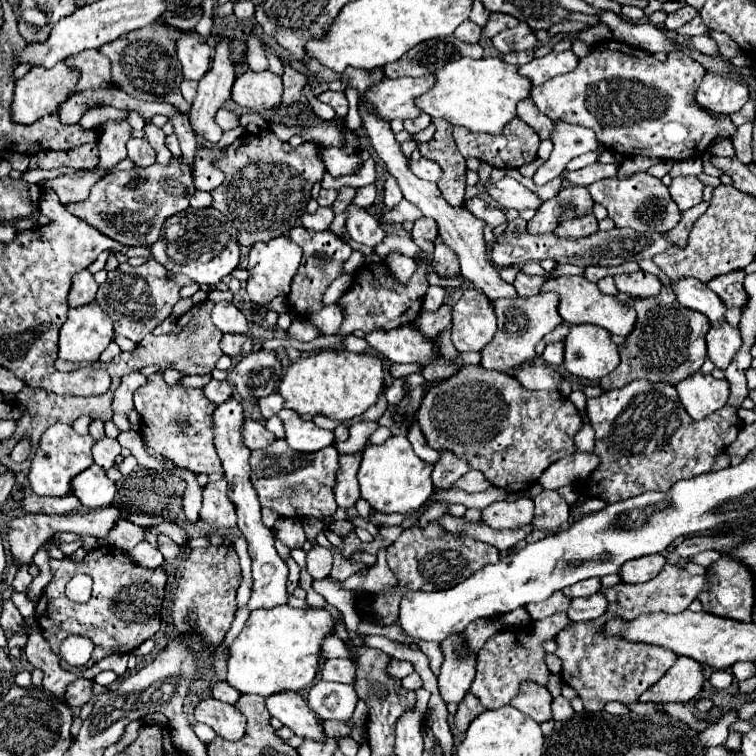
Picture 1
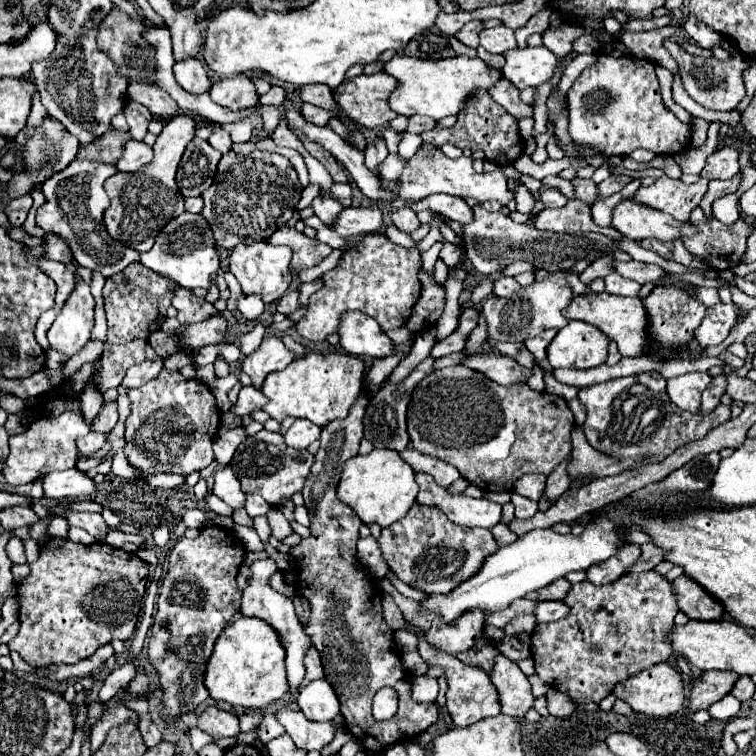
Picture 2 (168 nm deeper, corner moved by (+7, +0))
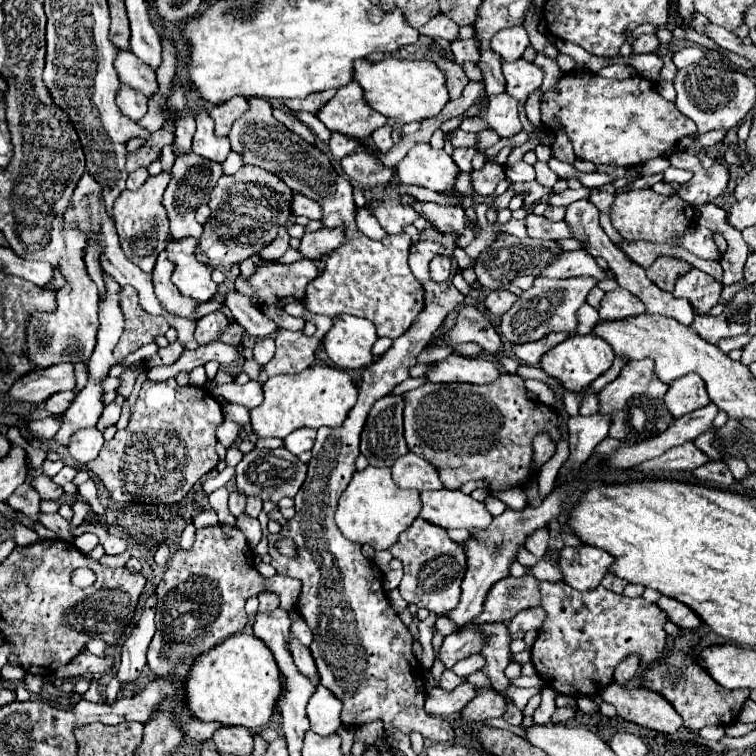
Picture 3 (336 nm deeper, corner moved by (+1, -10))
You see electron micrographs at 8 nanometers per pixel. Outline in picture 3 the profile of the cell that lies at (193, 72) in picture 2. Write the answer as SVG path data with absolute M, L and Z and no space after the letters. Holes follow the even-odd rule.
M200 109L196 117L196 133L192 141L192 151L204 159L224 163L226 157L230 155L230 141L228 137L216 137L214 135L214 121L208 117L204 109Z

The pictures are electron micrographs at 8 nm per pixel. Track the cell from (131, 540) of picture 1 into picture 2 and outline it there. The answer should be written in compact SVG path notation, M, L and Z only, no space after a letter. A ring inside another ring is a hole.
M62 513L62 515L66 515L70 519L70 525L86 529L98 541L104 541L106 535L108 535L108 531L110 531L110 527L104 521L102 513Z

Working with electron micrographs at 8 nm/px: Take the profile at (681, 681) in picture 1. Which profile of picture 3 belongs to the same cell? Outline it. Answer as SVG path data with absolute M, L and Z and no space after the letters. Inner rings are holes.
M610 683L600 697L616 707L616 715L632 721L640 727L672 735L682 727L682 717L662 699L662 695L646 689L628 689L618 683Z

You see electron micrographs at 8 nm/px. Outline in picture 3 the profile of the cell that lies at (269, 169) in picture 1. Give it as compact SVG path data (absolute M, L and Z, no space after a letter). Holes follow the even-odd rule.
M242 167L232 177L222 175L216 187L212 189L212 195L208 201L212 215L204 223L204 233L198 243L200 253L196 251L196 259L210 267L230 267L230 265L242 263L248 257L254 257L262 247L272 243L274 235L278 233L278 227L286 225L286 221L290 219L290 193L292 191L276 175L270 175L268 171L258 171L256 167Z

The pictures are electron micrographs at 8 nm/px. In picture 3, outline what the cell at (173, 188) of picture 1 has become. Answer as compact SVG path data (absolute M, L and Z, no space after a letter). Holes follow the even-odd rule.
M160 173L158 177L150 177L138 191L124 191L114 201L114 221L120 237L120 249L128 261L138 265L142 271L150 273L154 269L156 257L170 243L170 231L166 223L166 211L160 205L162 193L170 183L170 173Z

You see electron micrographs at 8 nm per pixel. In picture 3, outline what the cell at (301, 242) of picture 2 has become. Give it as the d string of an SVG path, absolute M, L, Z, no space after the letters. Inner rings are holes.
M278 227L278 237L258 253L258 255L260 255L260 259L274 261L274 259L282 257L282 255L284 255L284 251L288 249L288 239L290 239L290 235L286 233L286 227Z

